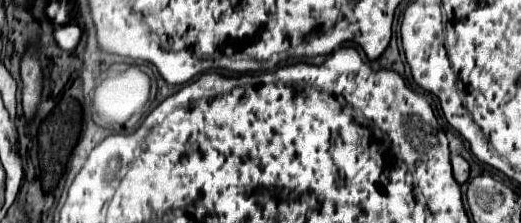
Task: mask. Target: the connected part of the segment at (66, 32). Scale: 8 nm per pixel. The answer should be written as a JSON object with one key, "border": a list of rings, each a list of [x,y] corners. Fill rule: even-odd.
{"border":[[[69,23],[69,25],[63,25],[55,31],[55,41],[61,49],[75,51],[81,41],[81,35],[83,35],[83,29],[77,23]]]}

